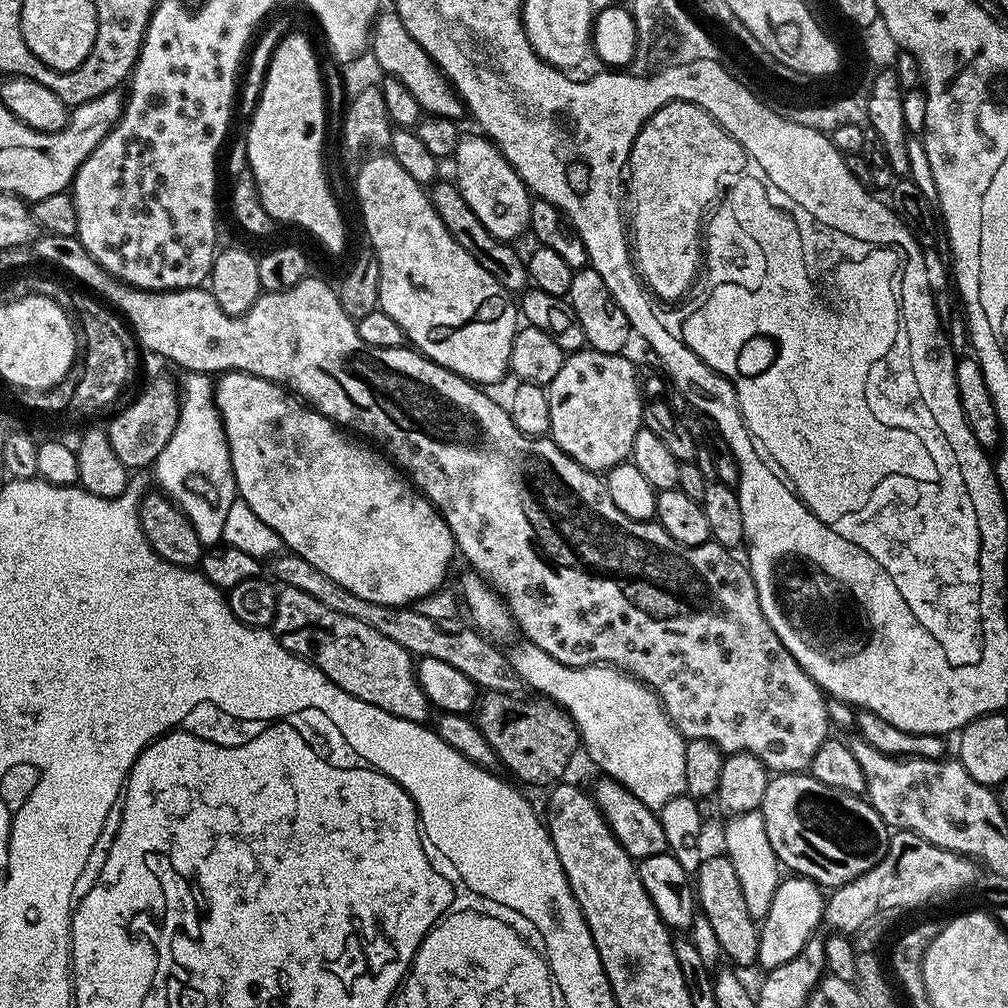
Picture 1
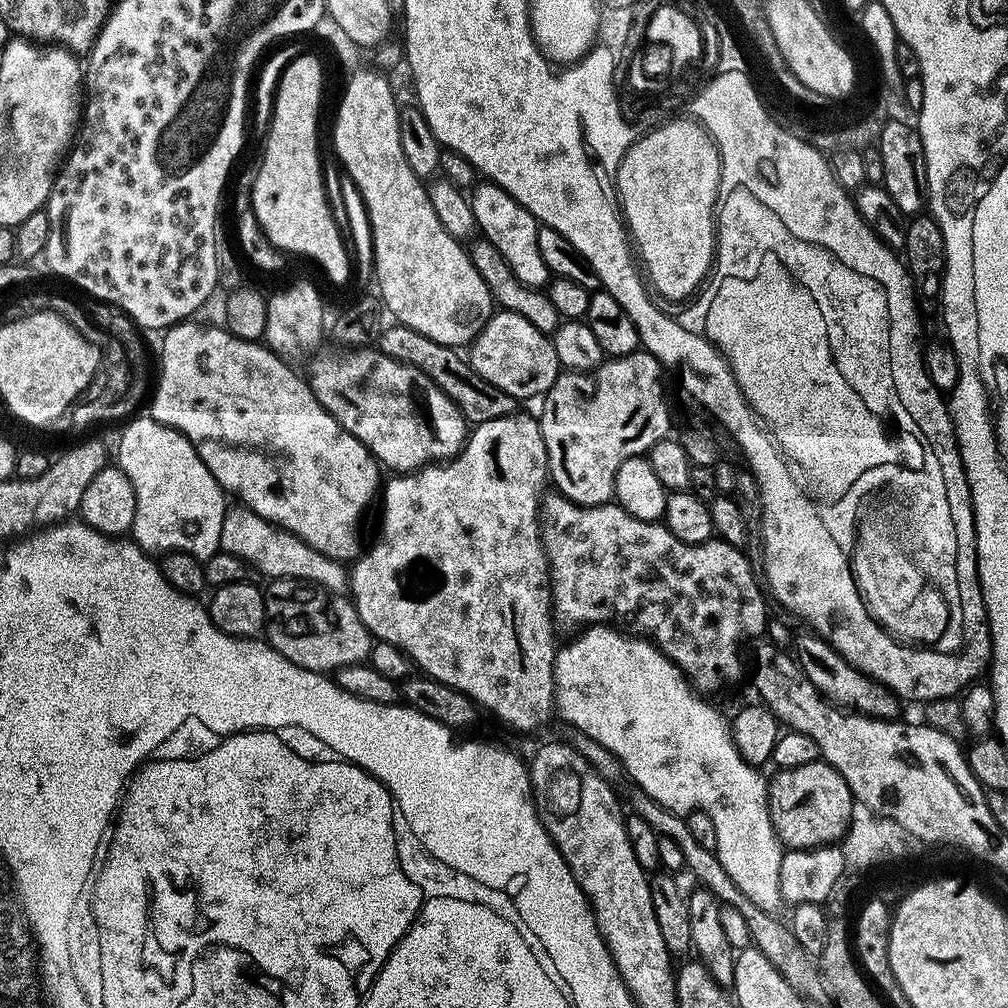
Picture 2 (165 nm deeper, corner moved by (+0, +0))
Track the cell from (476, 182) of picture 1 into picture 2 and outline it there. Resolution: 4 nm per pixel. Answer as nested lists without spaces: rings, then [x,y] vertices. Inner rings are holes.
[[[491,182],[479,183],[470,196],[476,225],[481,235],[498,250],[514,276],[524,285],[539,289],[545,287],[551,279],[551,272],[542,260],[537,244],[539,221],[534,219],[516,199],[510,198],[501,187]]]

